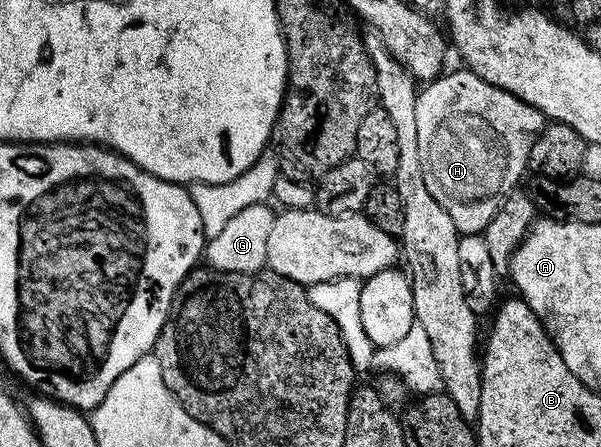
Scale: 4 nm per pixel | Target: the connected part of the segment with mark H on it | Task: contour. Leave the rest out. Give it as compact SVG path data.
M459 68L459 73L443 72L425 87L419 88L416 99L416 139L420 143L420 171L424 171L424 183L448 211L459 234L478 235L492 223L492 215L500 211L504 199L519 188L522 172L530 164L532 143L542 134L544 118L536 107L524 103L516 95L504 91L499 85L480 79L469 69Z

